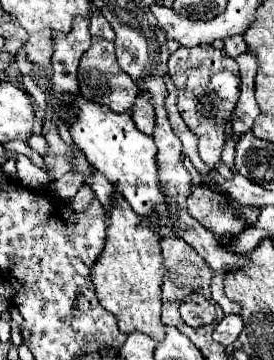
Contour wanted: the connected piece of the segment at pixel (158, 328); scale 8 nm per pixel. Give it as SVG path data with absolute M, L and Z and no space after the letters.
M113 192L113 204L109 208L109 228L107 228L107 244L103 248L103 252L99 254L99 258L93 264L93 284L95 284L95 292L97 298L101 302L101 306L109 312L115 314L121 332L131 334L133 330L141 330L143 334L155 338L157 342L163 340L165 336L165 326L161 322L161 284L163 284L163 254L161 254L161 246L159 246L159 218L157 216L149 216L143 218L139 214L135 214L131 210L131 206L123 200L123 196L119 196L119 192Z

